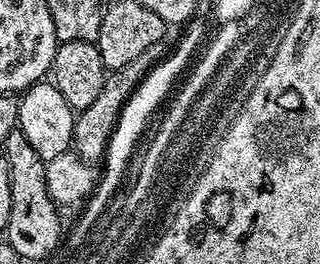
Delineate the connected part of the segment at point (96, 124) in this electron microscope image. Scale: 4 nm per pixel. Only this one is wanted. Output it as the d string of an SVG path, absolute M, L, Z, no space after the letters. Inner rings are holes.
M171 34L162 36L160 40L153 42L153 46L147 47L139 57L133 58L133 62L127 63L126 66L121 66L121 70L111 72L106 82L101 86L101 94L97 94L95 101L89 106L78 109L73 138L71 139L75 155L88 162L99 162L104 159L107 153L107 144L110 142L114 128L118 124L122 108L129 97L134 94L138 84L145 79L155 65L171 55L177 43L176 37L174 36L173 38L173 36Z

